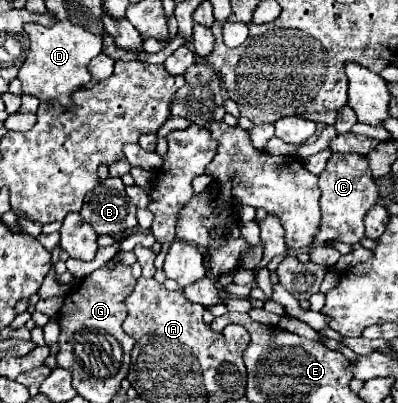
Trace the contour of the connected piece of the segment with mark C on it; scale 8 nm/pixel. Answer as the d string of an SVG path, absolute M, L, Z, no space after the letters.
M332 154L324 172L319 175L318 186L322 190L320 230L312 240L312 246L320 246L326 240L340 240L356 244L364 238L364 216L378 200L378 186L370 174L370 166L364 156L336 156Z

